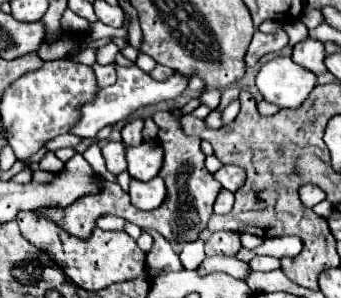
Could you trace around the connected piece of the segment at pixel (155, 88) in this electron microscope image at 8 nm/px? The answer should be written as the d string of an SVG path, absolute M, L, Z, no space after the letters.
M116 65L116 75L118 75L118 81L114 85L110 85L106 89L100 89L96 93L96 99L92 99L92 103L86 103L80 109L80 119L76 121L76 127L72 127L72 131L70 131L72 135L82 137L82 139L92 139L92 137L96 137L96 133L102 127L114 125L114 123L130 117L130 113L136 111L138 107L178 97L186 89L188 79L190 79L190 75L178 75L178 73L174 73L174 75L170 75L162 83L152 83L152 77L148 73L144 73L142 69L138 69L136 65L130 65L130 67Z

